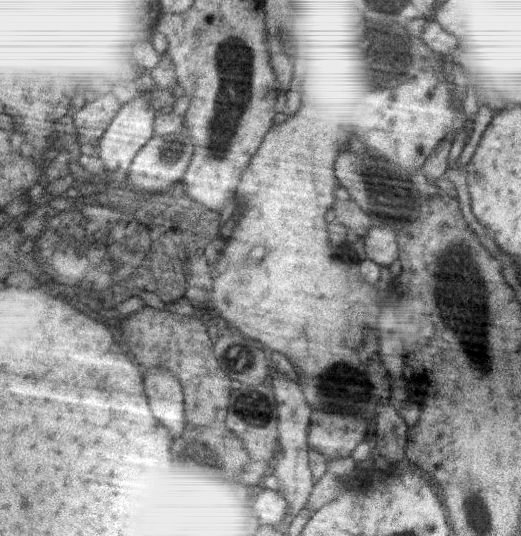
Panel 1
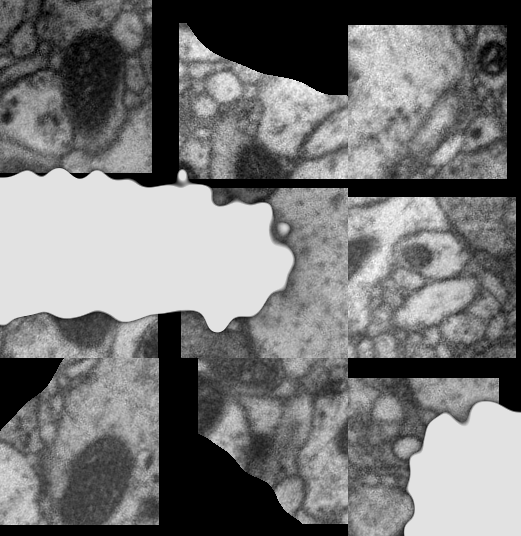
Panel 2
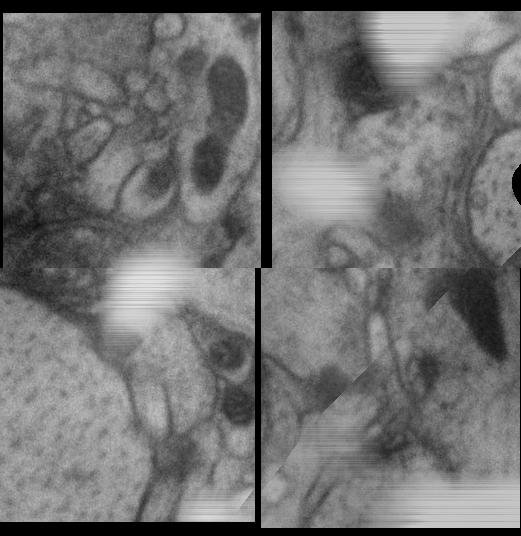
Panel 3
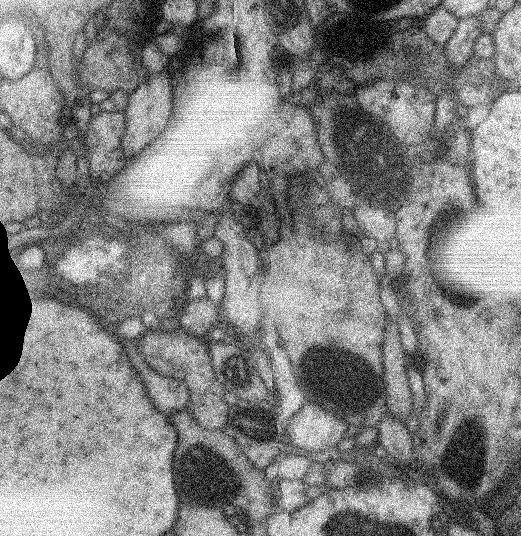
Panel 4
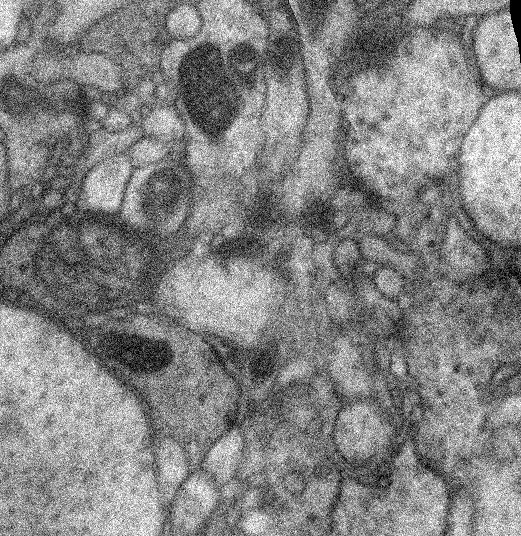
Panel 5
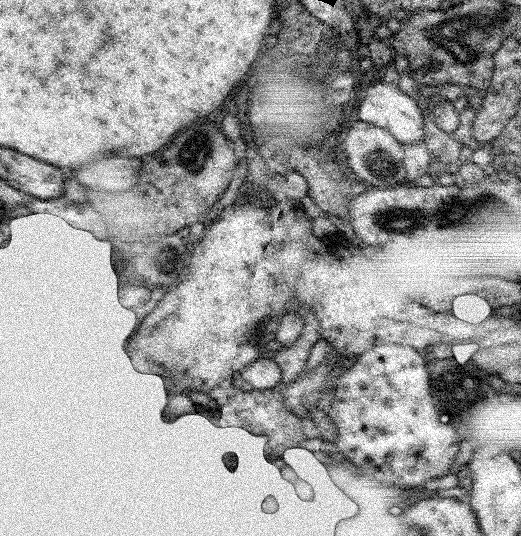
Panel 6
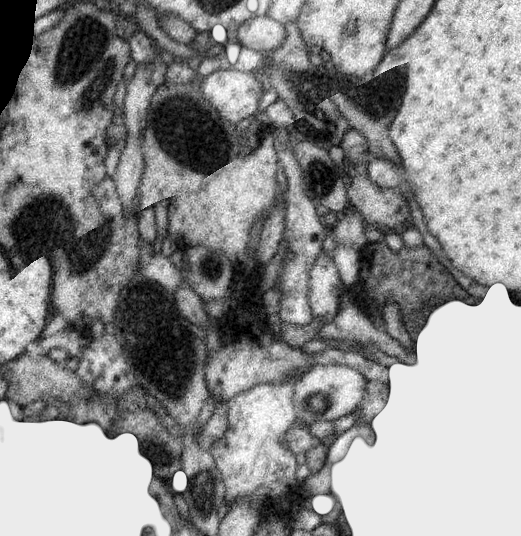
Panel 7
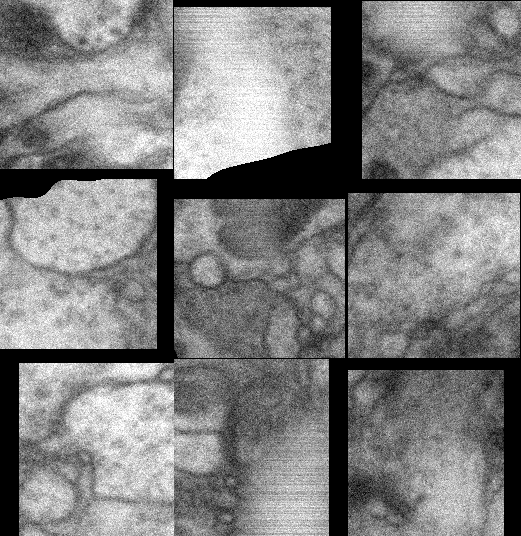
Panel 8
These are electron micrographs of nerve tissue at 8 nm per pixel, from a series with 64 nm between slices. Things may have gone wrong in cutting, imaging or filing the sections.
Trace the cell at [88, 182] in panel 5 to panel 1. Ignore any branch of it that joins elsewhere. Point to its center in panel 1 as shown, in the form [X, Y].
[135, 125]

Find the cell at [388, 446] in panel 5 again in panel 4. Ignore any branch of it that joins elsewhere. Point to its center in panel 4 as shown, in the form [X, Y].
[313, 429]

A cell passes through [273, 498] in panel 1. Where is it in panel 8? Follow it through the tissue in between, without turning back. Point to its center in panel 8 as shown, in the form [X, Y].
[503, 21]

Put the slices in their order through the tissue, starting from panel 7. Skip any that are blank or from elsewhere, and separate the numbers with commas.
7, 4, 2, 1, 3, 6, 8, 5

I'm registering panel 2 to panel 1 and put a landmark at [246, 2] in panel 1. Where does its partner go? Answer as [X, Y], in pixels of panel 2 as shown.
[308, 476]

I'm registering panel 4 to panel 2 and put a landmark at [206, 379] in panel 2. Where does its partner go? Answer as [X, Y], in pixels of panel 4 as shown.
[384, 2]

